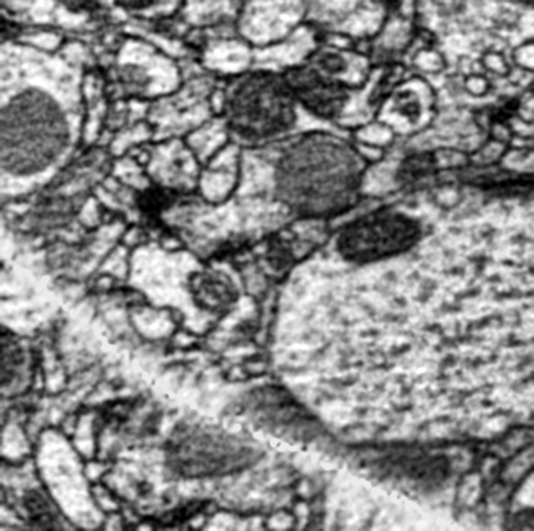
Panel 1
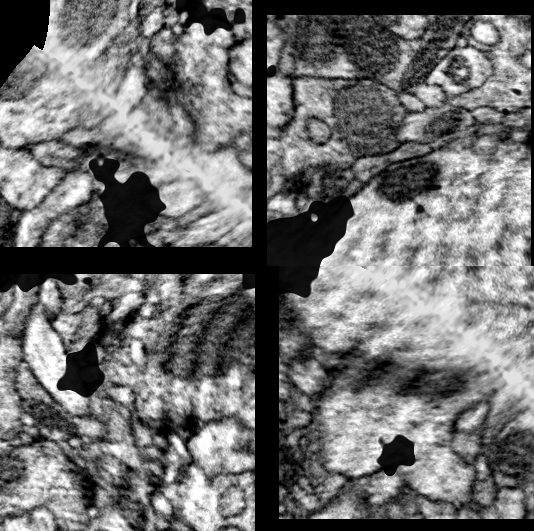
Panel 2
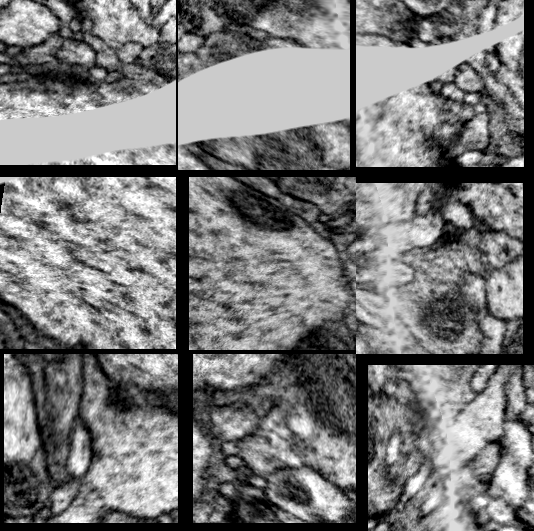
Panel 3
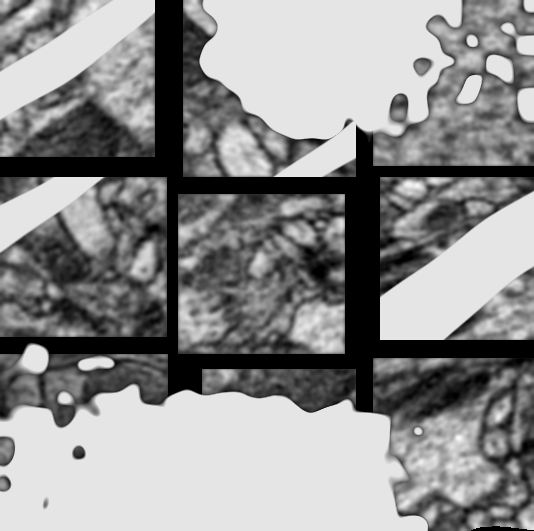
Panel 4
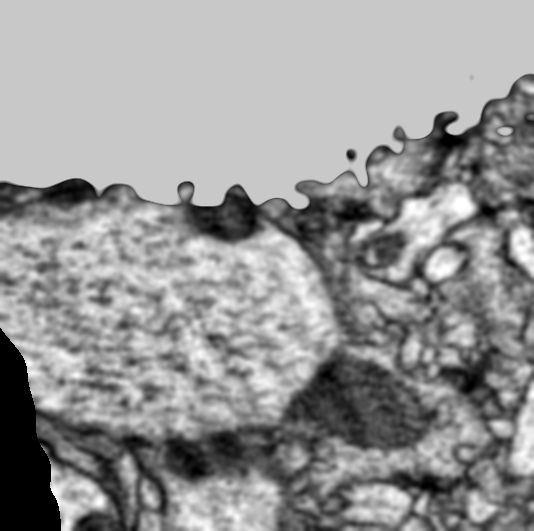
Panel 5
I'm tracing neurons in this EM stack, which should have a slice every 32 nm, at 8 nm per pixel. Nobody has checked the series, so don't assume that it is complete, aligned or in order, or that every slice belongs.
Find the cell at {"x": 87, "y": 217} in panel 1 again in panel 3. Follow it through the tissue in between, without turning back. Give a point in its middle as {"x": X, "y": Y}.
{"x": 475, "y": 133}

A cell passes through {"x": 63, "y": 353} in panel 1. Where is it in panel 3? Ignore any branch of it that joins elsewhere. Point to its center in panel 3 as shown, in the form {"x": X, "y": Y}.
{"x": 442, "y": 324}

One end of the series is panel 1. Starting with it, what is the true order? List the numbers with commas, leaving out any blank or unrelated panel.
1, 4, 5, 2, 3

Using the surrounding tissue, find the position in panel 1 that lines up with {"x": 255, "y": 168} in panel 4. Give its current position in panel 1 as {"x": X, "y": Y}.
{"x": 69, "y": 473}

